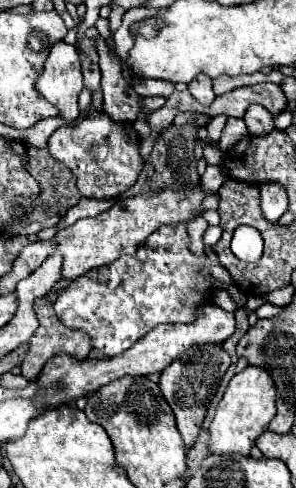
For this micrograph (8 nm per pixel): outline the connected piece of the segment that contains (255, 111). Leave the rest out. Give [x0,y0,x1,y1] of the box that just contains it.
[243,105,273,135]

